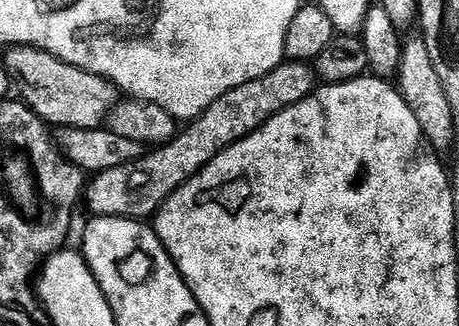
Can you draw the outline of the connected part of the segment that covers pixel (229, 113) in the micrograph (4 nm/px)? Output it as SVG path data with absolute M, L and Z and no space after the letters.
M279 63L277 69L265 73L265 77L257 77L257 81L245 81L245 85L229 89L229 93L221 93L221 97L217 97L209 109L190 120L166 143L148 150L142 159L117 169L98 172L88 182L85 207L87 203L92 211L90 214L95 217L104 215L118 219L150 220L163 202L177 193L177 189L184 187L194 175L201 173L201 169L205 169L213 157L261 129L261 125L277 117L277 113L297 105L297 101L305 101L305 97L316 90L317 72L311 63Z

